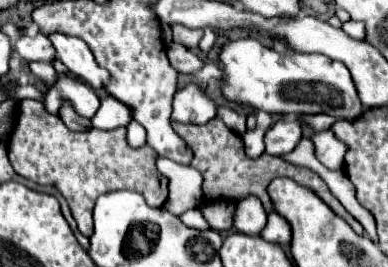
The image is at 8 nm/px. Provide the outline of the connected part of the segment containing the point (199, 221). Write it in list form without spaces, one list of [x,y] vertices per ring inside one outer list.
[[[189,209],[181,215],[181,221],[187,225],[187,227],[193,227],[193,229],[209,229],[209,223],[205,221],[203,213],[199,209]]]

